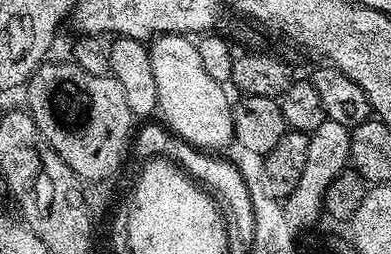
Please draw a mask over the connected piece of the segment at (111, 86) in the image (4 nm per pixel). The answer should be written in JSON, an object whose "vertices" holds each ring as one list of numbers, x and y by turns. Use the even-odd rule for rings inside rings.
{"vertices":[[72,61,50,62,43,62,41,67,37,67,24,87,25,106,29,115,34,118,42,142,55,150,81,179,85,175,90,175,93,179,99,176,112,177,110,171,118,175,128,159,128,152,132,147,132,132,136,127,136,117,128,109,128,100,124,97,124,89,120,89,120,81,116,81,111,74,96,76,86,72,84,68,74,70]]}

